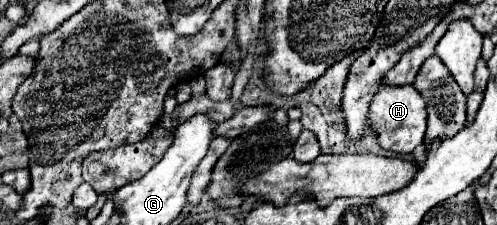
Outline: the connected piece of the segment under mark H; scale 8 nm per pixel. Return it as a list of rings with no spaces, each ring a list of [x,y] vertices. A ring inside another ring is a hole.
[[[382,86],[370,102],[368,120],[370,120],[370,128],[376,134],[378,144],[384,150],[396,154],[412,154],[414,148],[424,140],[426,102],[414,86]]]

